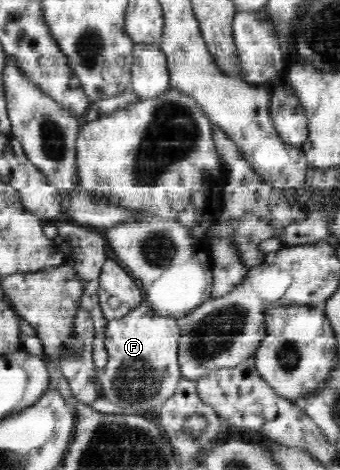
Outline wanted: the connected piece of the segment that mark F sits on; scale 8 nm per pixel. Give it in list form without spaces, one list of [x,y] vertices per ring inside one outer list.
[[[145,300],[125,317],[108,321],[105,331],[107,364],[96,371],[96,376],[99,378],[100,395],[104,395],[113,405],[119,407],[121,413],[153,413],[173,395],[182,378],[178,361],[179,340],[178,318],[157,314]]]

